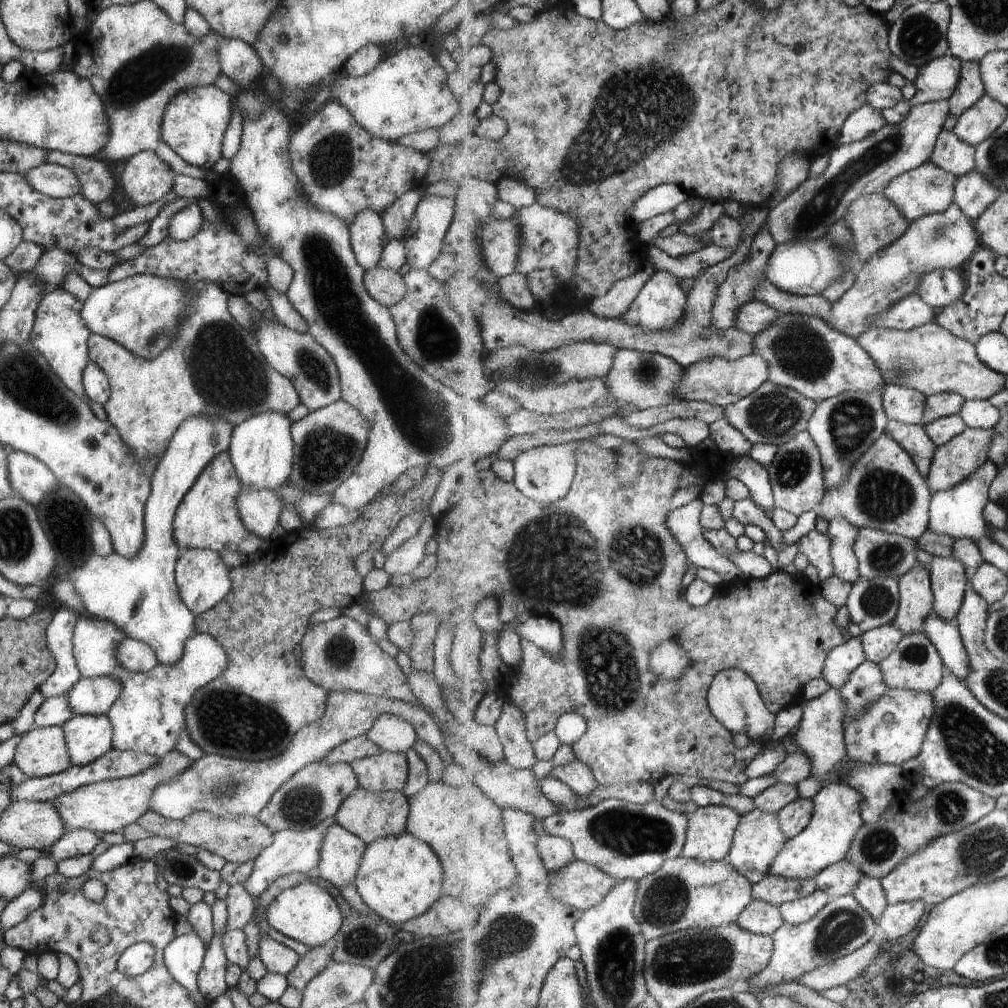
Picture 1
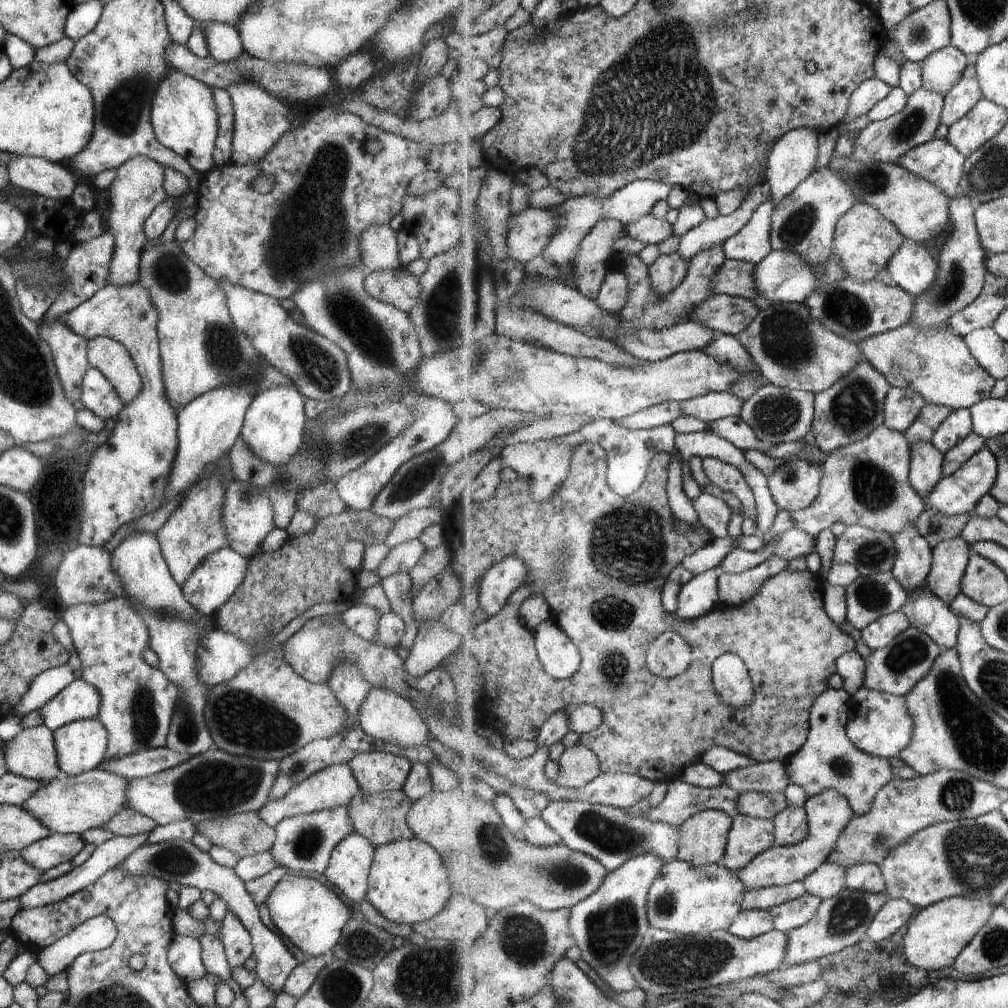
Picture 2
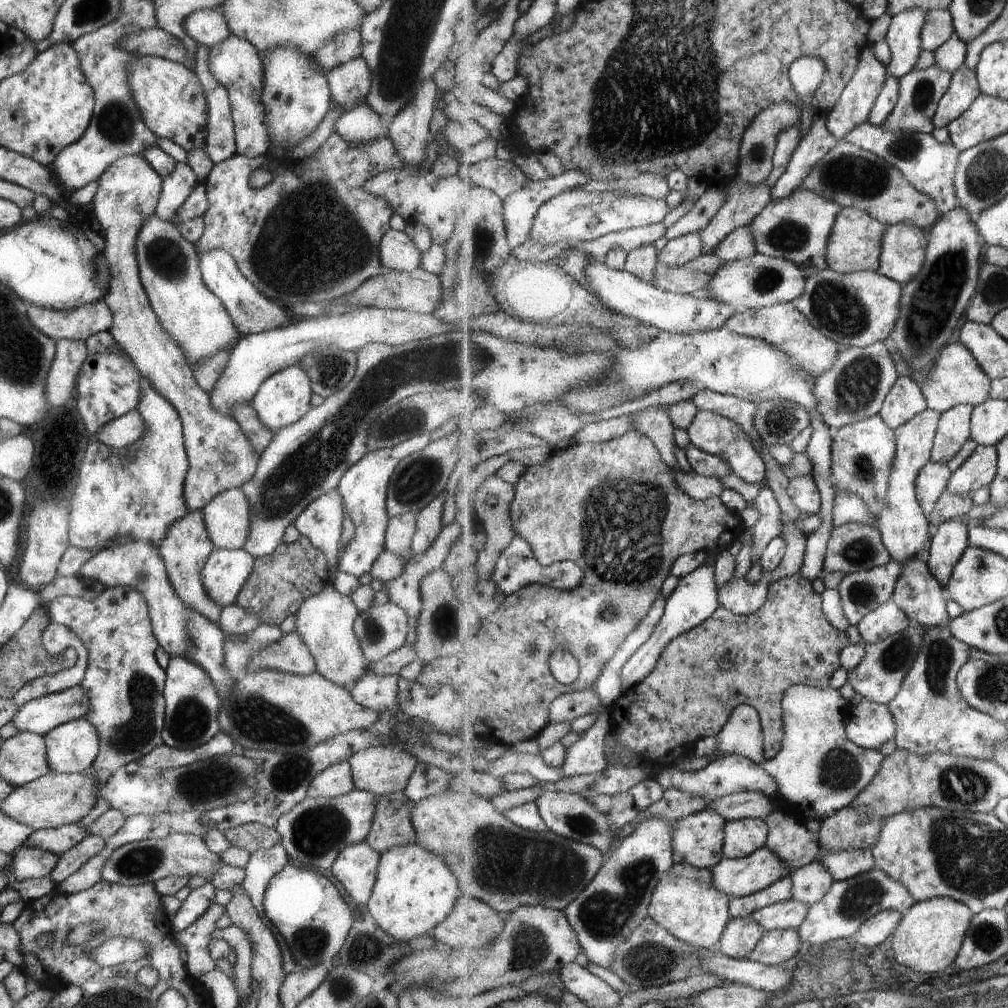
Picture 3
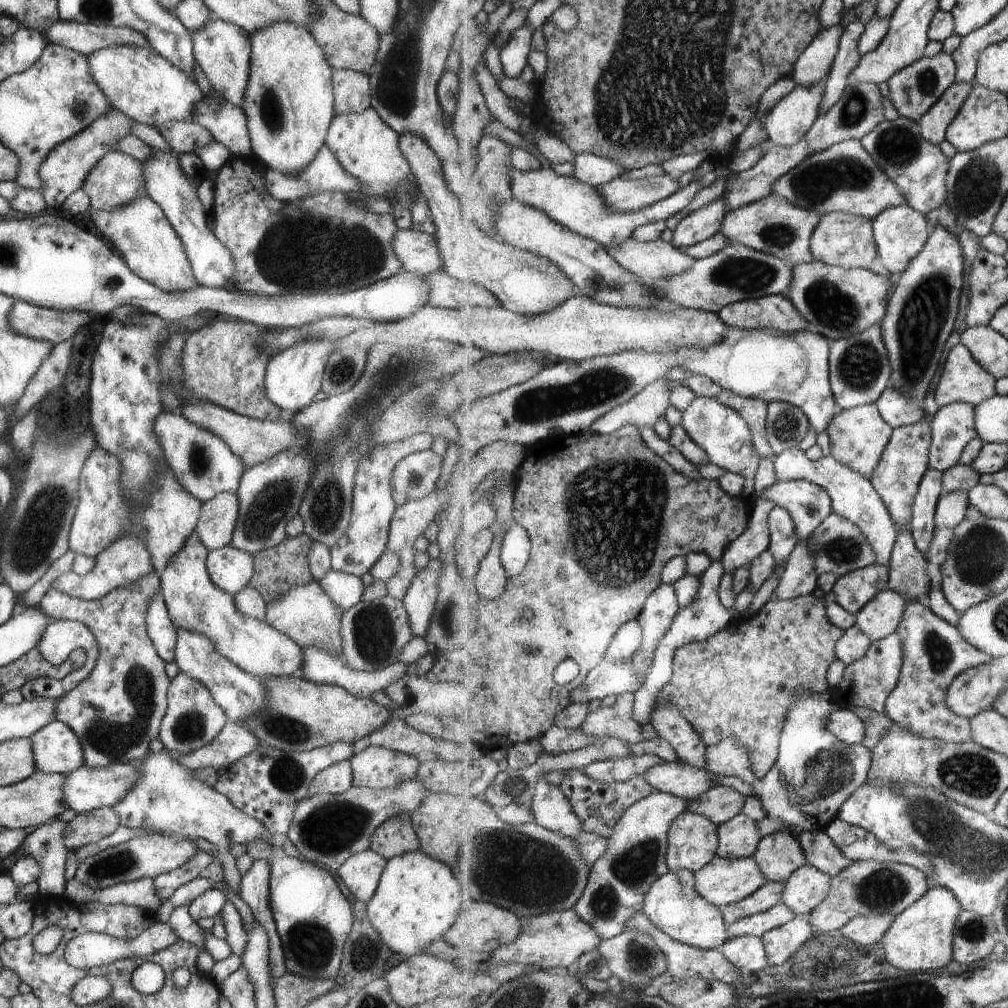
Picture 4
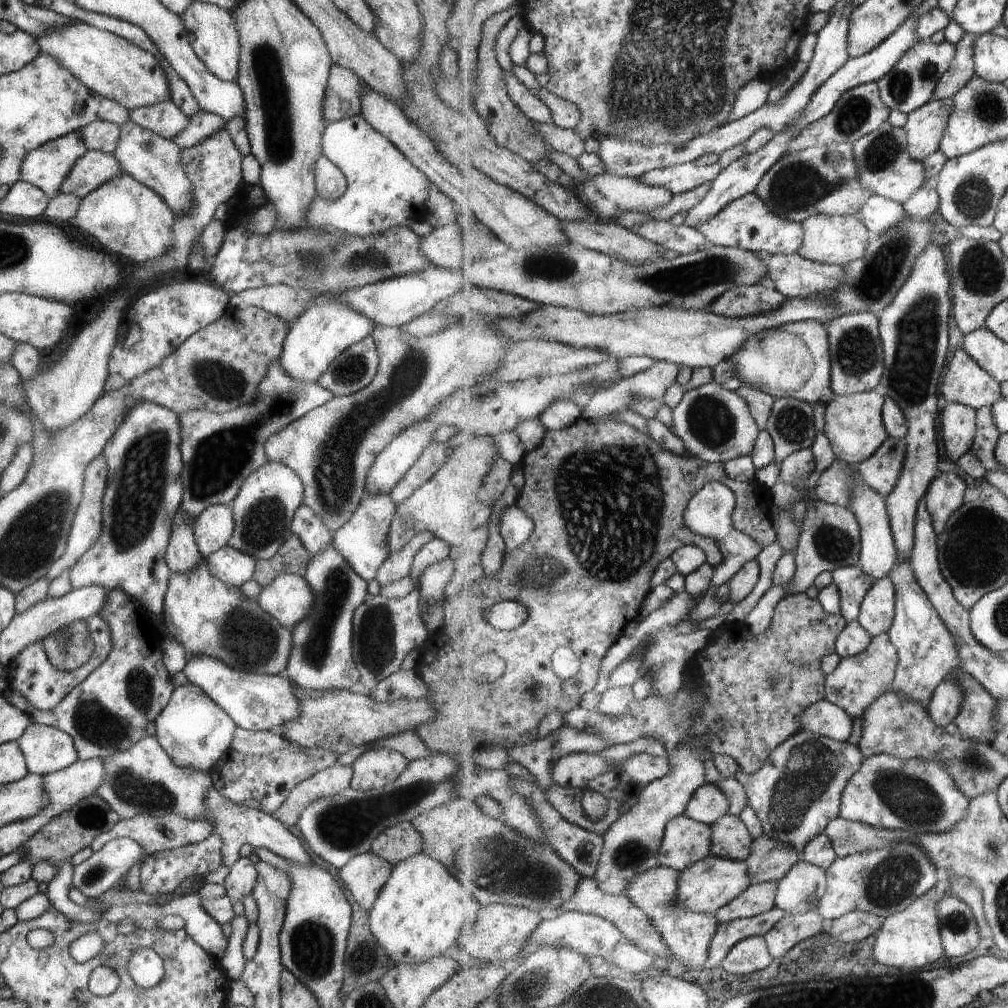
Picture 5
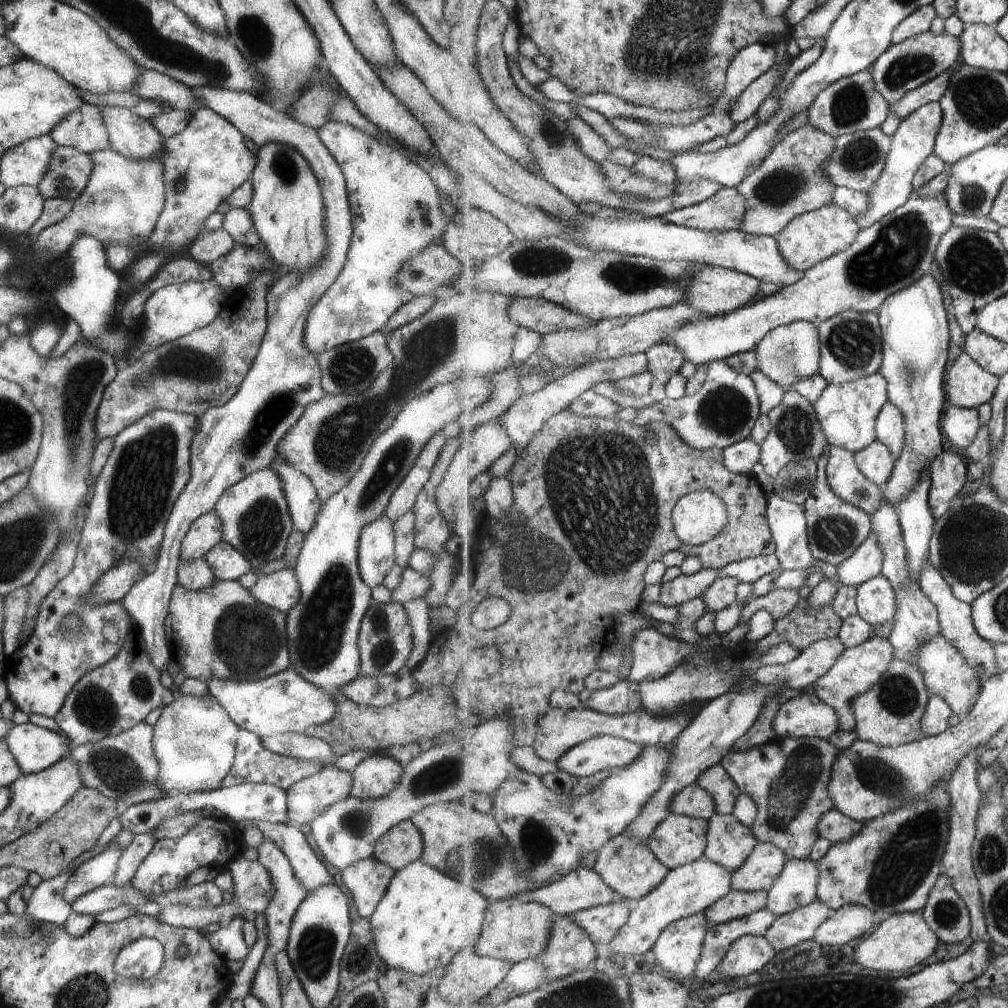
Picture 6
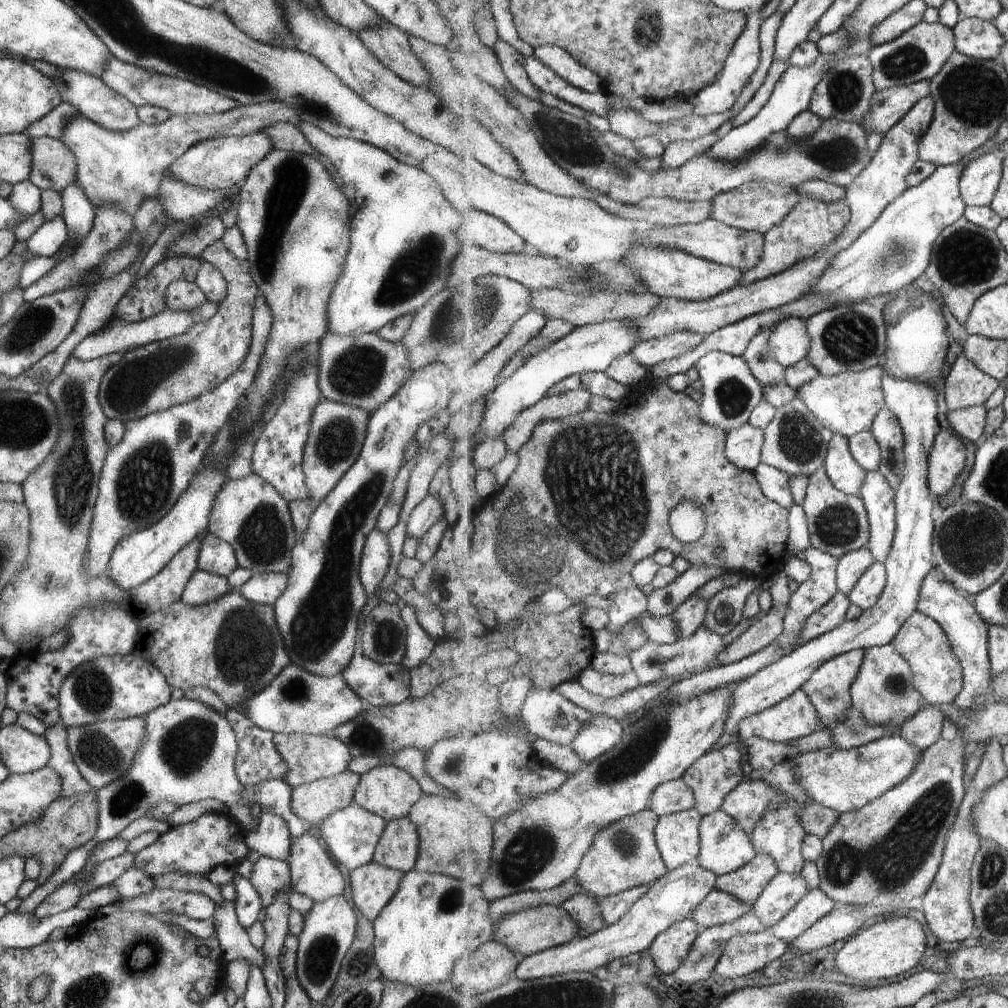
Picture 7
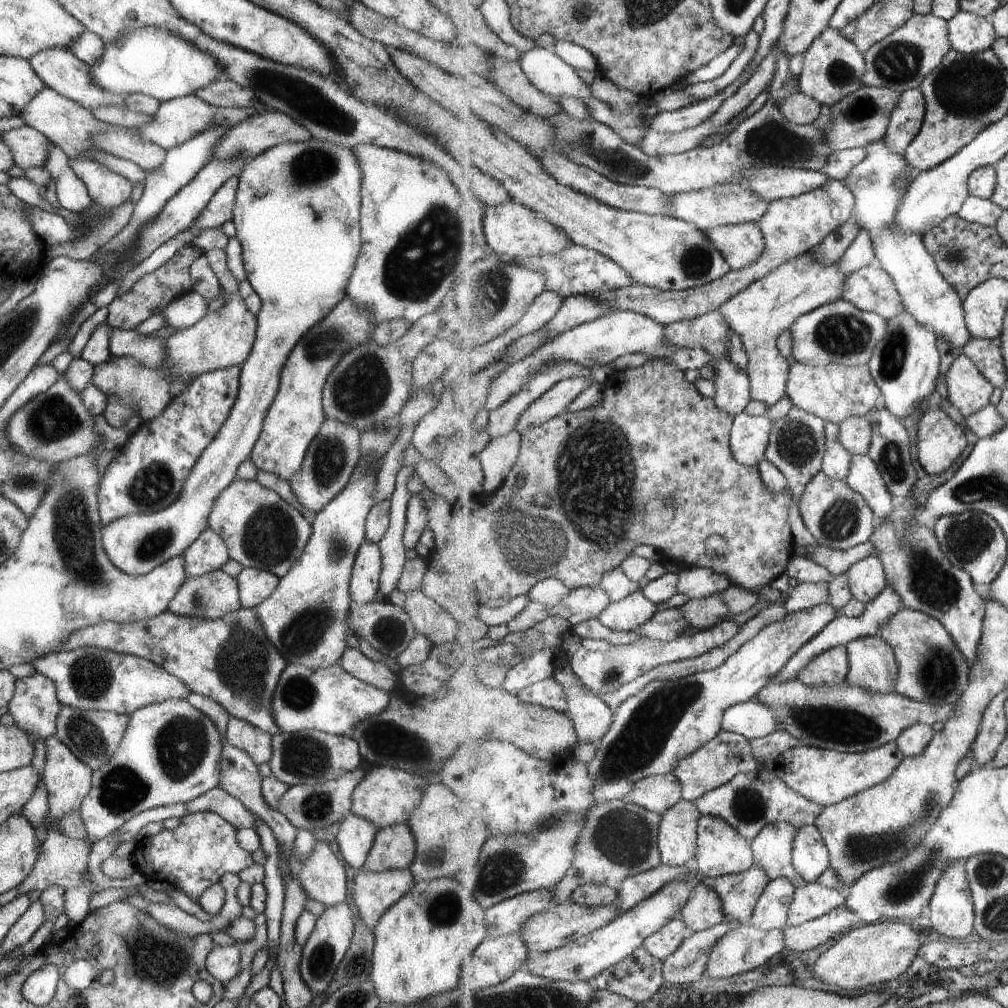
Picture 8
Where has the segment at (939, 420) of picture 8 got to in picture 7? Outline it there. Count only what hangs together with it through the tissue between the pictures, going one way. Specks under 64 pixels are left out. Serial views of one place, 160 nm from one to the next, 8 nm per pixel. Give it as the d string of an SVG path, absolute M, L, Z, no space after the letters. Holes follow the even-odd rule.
M941 429L935 436L928 463L928 486L936 499L953 490L955 480L965 470L965 462L967 452L963 440L953 430Z

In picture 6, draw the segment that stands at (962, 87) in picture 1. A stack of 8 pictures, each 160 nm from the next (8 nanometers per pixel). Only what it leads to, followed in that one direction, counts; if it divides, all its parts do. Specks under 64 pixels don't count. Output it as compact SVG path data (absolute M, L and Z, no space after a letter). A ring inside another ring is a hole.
M940 102L927 104L927 106L923 106L923 108L913 112L911 116L900 122L898 129L892 136L892 148L889 150L887 160L885 160L885 168L883 168L881 178L877 180L873 192L867 193L869 200L871 200L871 206L869 206L869 210L863 216L856 217L859 228L867 229L877 223L881 223L885 216L907 204L913 197L915 192L913 180L925 160L928 160L929 156L934 154L937 134L941 131L943 123L944 112Z

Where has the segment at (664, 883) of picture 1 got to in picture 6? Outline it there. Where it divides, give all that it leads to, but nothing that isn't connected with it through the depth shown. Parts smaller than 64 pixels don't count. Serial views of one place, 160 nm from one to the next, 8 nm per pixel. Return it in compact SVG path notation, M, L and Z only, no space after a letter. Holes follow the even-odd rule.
M623 832L615 838L612 838L597 854L595 866L593 870L601 876L603 882L607 884L611 890L618 892L623 898L627 898L630 902L636 903L653 892L665 877L669 874L670 868L663 864L655 854L647 842L639 842L635 838L631 838L627 832ZM703 913L669 925L652 948L659 966L672 977L673 974L679 978L693 976L704 952L709 927Z

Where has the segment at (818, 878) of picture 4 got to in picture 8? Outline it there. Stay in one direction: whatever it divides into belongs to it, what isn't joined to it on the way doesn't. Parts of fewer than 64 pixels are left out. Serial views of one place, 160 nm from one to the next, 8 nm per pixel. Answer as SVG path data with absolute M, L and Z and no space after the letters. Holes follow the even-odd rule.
M785 878L770 881L757 902L751 924L765 931L786 928L796 890Z

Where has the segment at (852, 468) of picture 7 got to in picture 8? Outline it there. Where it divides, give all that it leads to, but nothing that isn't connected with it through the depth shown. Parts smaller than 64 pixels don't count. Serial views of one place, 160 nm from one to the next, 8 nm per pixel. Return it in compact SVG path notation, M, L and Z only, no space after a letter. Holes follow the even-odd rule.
M826 423L826 432L828 438L828 450L824 457L824 465L822 471L834 480L845 480L849 478L849 470L851 470L852 454L844 448L839 440L839 425Z

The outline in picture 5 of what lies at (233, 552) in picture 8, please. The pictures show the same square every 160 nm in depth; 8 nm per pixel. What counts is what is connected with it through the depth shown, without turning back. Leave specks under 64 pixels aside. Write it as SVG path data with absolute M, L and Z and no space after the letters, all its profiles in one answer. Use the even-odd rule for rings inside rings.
M274 461L261 464L245 478L237 496L230 501L233 529L226 546L251 556L256 562L271 558L292 534L292 517L301 504L303 490L303 484L287 466Z

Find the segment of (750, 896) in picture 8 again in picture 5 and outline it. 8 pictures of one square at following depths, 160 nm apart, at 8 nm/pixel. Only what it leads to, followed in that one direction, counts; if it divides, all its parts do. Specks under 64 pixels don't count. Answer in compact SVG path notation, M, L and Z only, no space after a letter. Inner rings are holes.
M761 836L754 840L752 856L749 856L746 861L749 868L749 880L752 885L778 884L800 861L795 848L781 844L769 836Z

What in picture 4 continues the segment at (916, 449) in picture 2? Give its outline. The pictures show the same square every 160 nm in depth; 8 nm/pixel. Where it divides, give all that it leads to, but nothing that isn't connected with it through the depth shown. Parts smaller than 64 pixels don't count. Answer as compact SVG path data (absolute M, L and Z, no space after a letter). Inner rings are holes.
M929 467L921 481L916 503L912 508L912 533L916 545L927 558L934 539L936 510L944 494L944 476L944 472Z

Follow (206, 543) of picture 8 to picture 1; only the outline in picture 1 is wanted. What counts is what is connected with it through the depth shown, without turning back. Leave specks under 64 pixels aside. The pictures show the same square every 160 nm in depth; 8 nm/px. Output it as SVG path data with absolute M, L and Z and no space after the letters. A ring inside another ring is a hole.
M209 549L179 550L173 577L182 604L195 615L206 612L218 604L229 592L232 583L229 580L229 568L223 564L219 553Z

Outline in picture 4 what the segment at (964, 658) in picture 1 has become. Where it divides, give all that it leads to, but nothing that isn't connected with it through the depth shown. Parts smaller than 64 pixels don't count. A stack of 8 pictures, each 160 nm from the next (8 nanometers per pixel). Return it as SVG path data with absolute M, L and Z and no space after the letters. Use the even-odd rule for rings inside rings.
M911 527L899 529L898 539L892 552L892 561L887 567L890 570L889 589L901 593L901 596L908 601L927 600L932 588L931 578L929 578L929 560L916 545Z

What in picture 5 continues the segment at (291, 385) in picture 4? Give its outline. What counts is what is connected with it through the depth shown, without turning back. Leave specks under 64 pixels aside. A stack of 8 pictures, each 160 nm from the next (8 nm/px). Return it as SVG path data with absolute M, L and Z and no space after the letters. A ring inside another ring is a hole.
M325 300L321 304L313 304L297 316L297 320L293 320L288 327L279 356L281 370L297 382L316 382L339 352L370 335L373 328L375 328L373 320L355 312L349 304L341 300Z

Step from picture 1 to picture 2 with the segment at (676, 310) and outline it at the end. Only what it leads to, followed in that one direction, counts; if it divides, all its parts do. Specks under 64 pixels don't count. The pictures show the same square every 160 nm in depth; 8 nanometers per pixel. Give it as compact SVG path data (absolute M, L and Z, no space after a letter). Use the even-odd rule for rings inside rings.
M678 252L659 256L648 268L652 291L658 297L671 294L687 278L689 266Z

